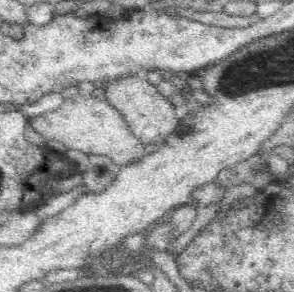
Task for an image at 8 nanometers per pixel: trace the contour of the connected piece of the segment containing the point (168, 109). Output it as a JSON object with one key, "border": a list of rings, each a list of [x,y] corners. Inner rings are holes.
{"border":[[[131,74],[109,81],[103,92],[105,99],[115,109],[118,109],[119,113],[125,115],[125,121],[128,121],[131,131],[137,137],[141,137],[141,142],[145,145],[149,145],[149,143],[162,144],[168,135],[174,133],[174,129],[179,123],[173,104],[158,92],[157,86],[145,80],[142,74]]]}

